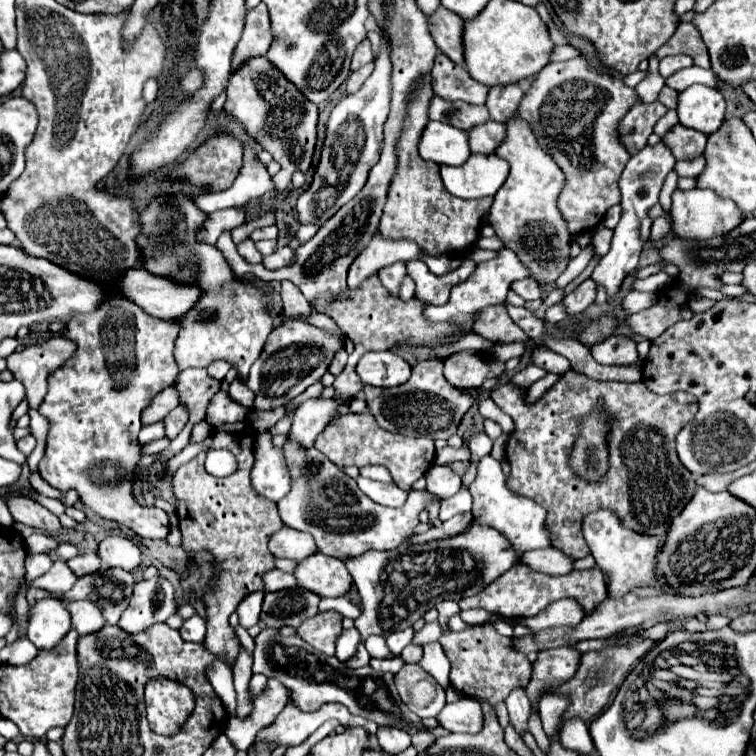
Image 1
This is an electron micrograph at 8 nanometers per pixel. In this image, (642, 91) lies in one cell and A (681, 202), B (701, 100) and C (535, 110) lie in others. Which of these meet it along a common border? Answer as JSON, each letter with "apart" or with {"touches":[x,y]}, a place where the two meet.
{"A":"apart","B":"apart","C":{"touches":[636,96]}}

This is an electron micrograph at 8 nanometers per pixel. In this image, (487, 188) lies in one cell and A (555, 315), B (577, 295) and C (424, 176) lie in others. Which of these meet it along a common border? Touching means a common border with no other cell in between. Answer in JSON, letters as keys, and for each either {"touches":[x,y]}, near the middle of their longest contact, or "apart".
{"A":"apart","B":"apart","C":{"touches":[456,195]}}

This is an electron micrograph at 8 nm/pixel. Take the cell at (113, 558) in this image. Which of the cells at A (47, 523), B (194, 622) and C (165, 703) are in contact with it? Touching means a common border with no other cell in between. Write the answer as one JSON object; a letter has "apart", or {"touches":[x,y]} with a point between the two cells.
{"A":"apart","B":"apart","C":"apart"}

